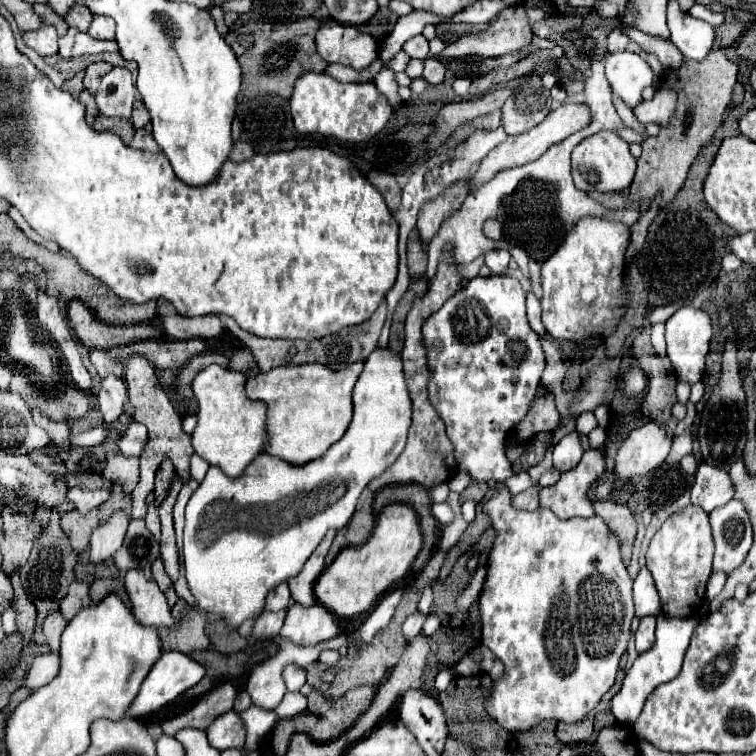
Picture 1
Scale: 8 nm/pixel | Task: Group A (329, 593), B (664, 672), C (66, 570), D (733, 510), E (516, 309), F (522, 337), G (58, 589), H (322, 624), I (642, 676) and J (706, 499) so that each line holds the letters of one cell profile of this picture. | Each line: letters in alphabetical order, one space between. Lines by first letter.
A
B I
C G
D
E F
H
J

